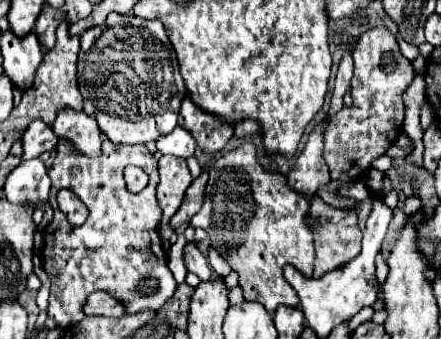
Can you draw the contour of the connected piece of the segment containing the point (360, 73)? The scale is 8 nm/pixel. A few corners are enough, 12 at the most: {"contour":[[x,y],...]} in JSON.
{"contour":[[387,27],[353,49],[353,105],[325,129],[335,195],[365,175],[403,127],[401,93],[415,71]]}

